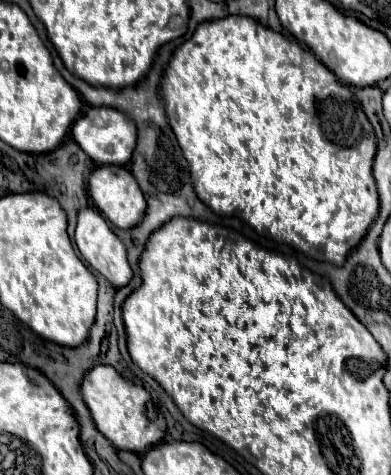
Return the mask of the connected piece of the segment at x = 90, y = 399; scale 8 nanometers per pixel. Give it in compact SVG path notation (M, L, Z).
M96 365L90 369L80 385L80 395L90 409L98 431L114 443L114 447L134 453L144 453L148 447L162 441L166 433L166 419L146 389L126 381L110 365Z

